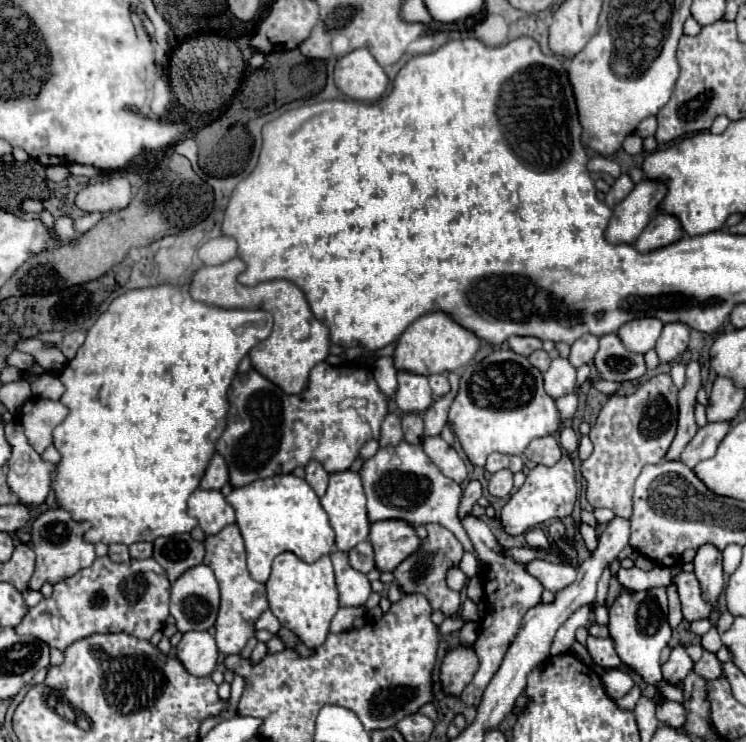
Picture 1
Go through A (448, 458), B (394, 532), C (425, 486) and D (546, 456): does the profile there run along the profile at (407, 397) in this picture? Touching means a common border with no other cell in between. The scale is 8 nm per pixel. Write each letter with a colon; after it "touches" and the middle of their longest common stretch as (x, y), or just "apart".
A: apart
B: apart
C: apart
D: apart

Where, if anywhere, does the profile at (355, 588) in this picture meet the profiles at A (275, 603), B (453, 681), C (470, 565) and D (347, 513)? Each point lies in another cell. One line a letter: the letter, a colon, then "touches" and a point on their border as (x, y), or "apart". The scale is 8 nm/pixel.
A: touches (335, 580)
B: apart
C: apart
D: touches (341, 551)

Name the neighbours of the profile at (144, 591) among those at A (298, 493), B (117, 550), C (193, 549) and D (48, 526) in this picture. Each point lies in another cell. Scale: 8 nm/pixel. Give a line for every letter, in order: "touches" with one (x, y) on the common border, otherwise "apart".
A: apart
B: touches (117, 561)
C: touches (162, 567)
D: touches (76, 572)

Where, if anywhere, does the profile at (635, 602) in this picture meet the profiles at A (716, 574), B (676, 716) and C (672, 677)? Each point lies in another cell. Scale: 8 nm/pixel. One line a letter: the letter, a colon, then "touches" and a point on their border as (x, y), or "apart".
A: apart
B: touches (675, 702)
C: touches (665, 681)

